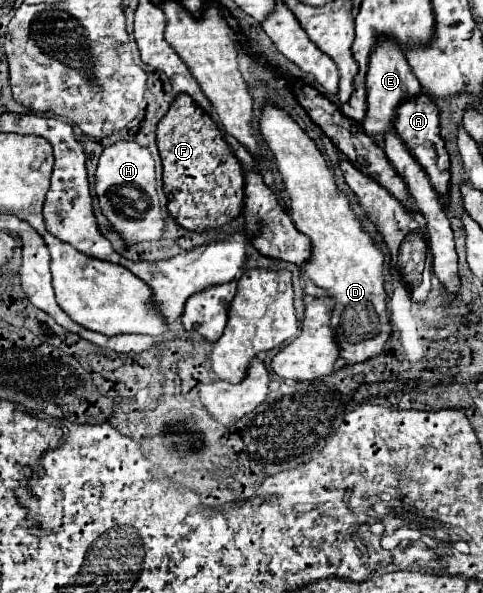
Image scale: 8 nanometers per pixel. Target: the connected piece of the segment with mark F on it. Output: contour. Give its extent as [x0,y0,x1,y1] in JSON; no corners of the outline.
[157,94,245,232]

